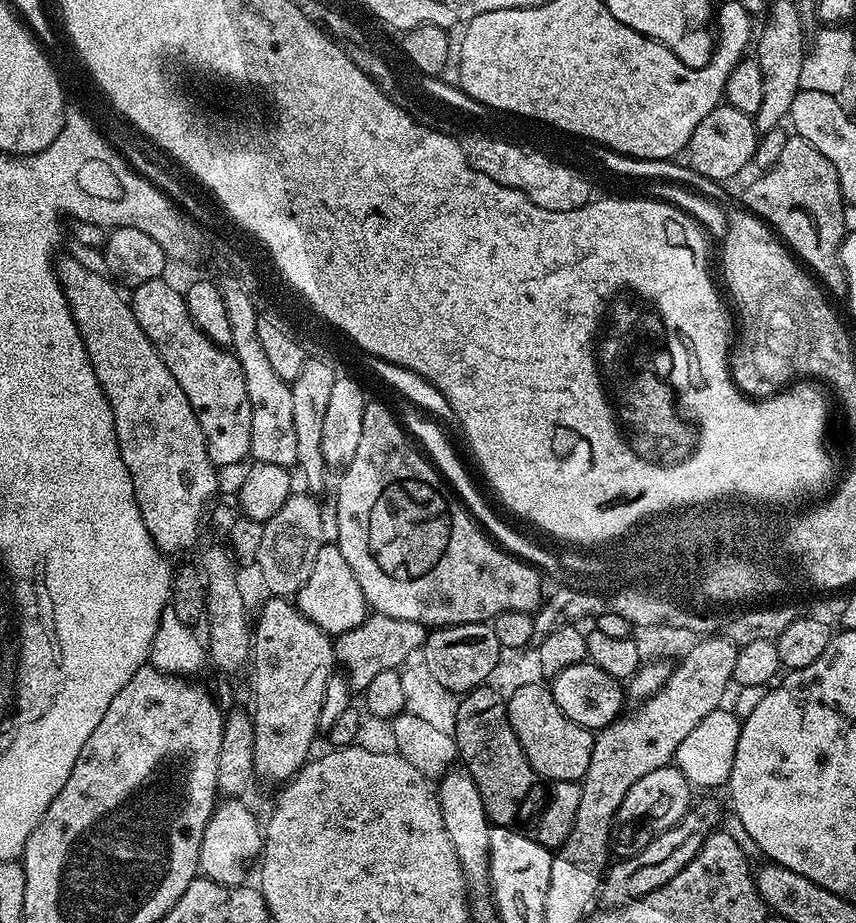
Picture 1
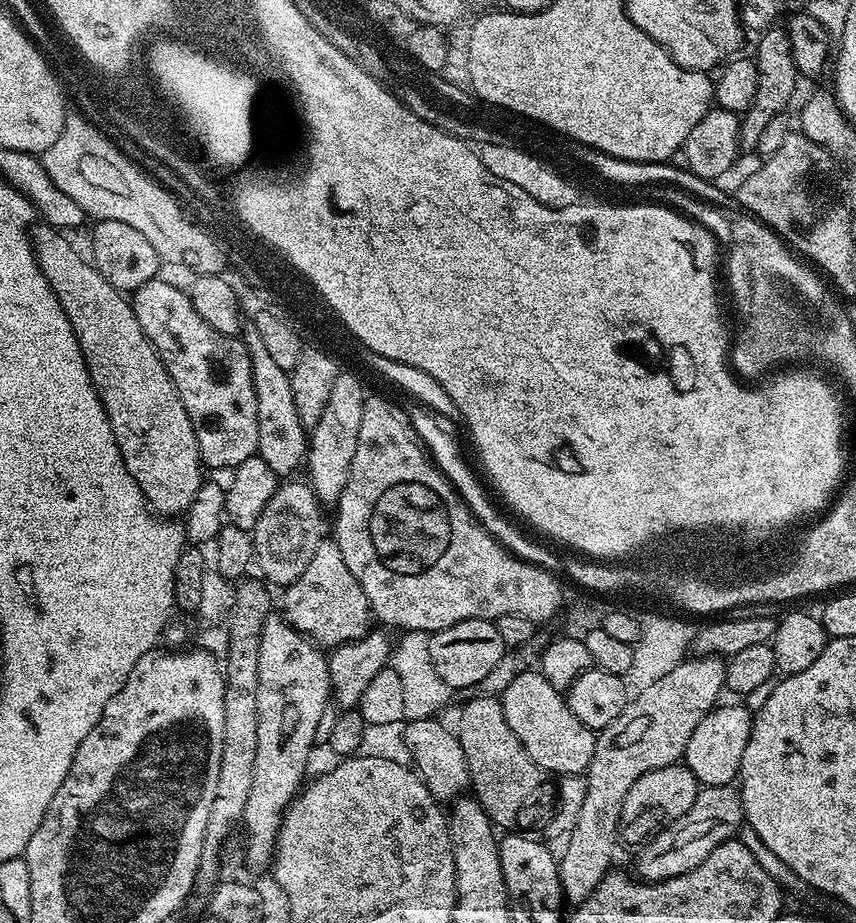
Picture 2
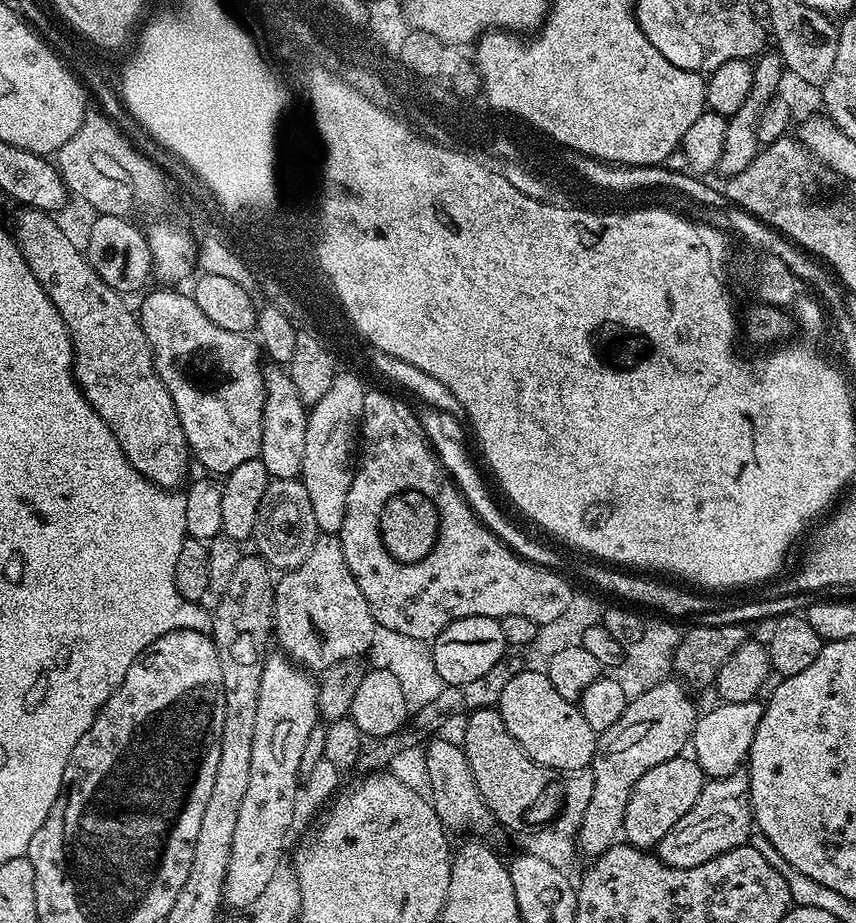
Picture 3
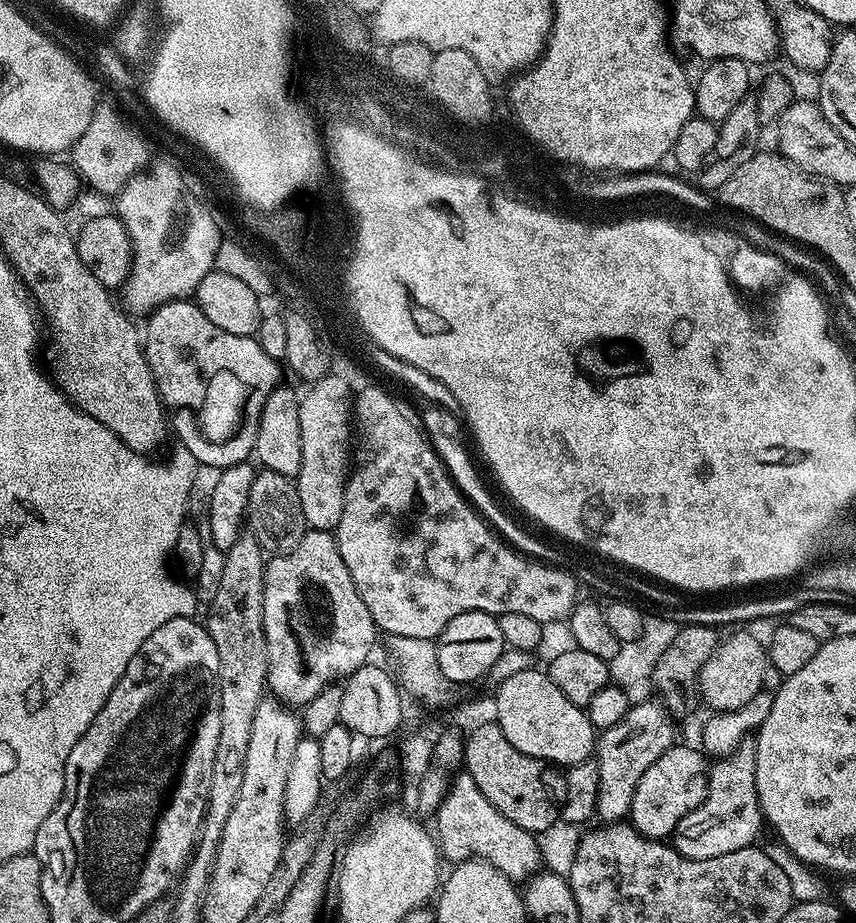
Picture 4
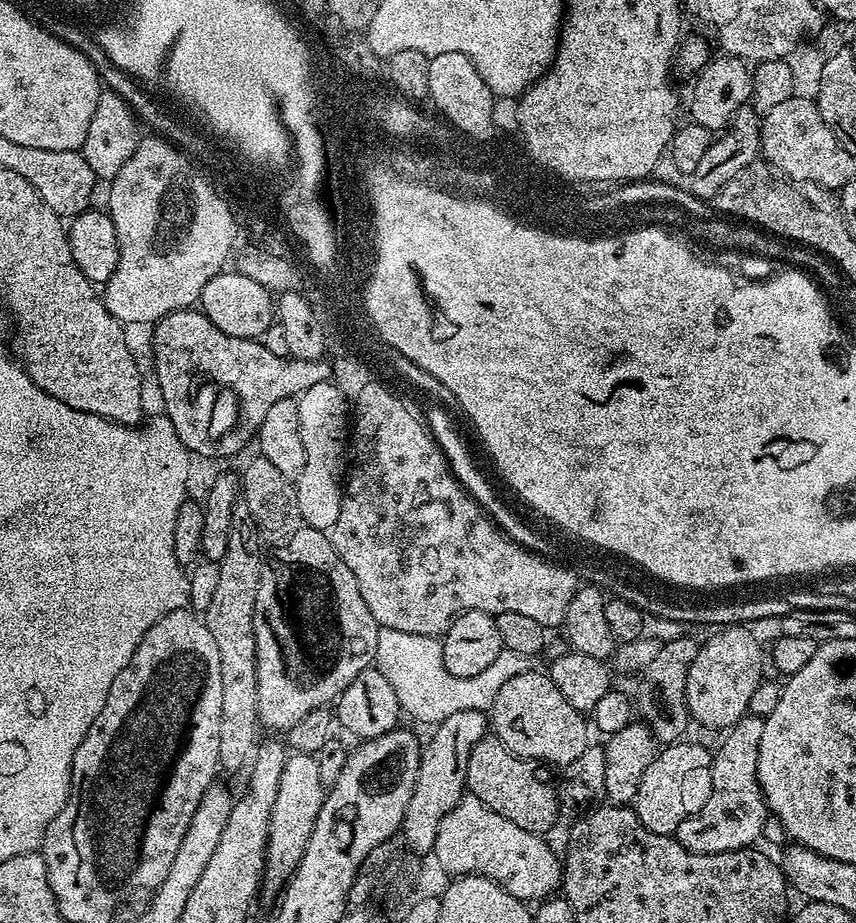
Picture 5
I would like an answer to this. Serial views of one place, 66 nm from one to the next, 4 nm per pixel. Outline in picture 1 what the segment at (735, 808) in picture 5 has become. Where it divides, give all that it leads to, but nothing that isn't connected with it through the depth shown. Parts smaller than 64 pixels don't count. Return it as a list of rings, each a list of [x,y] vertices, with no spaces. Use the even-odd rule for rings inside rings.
[[[708,800],[701,808],[696,806],[689,810],[674,827],[665,828],[663,832],[653,835],[652,841],[629,860],[624,860],[621,864],[613,863],[602,877],[602,898],[604,894],[605,905],[619,906],[630,900],[639,900],[670,882],[674,874],[678,874],[695,858],[704,840],[721,823],[721,819],[722,812],[716,809],[714,801]]]

